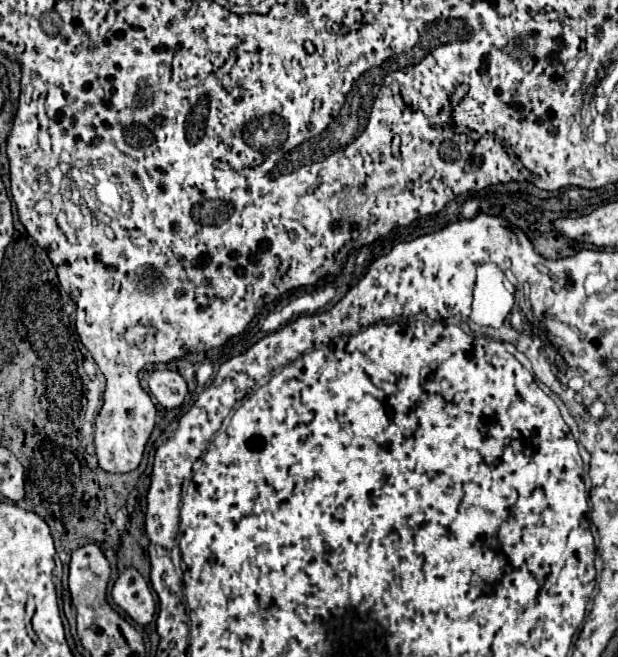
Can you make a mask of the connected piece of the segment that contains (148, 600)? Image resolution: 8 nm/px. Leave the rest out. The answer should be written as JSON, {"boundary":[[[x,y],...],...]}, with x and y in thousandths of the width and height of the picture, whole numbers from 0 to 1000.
{"boundary":[[[204,865],[181,895],[181,913],[227,953],[246,947],[252,916],[239,886],[220,865]]]}

